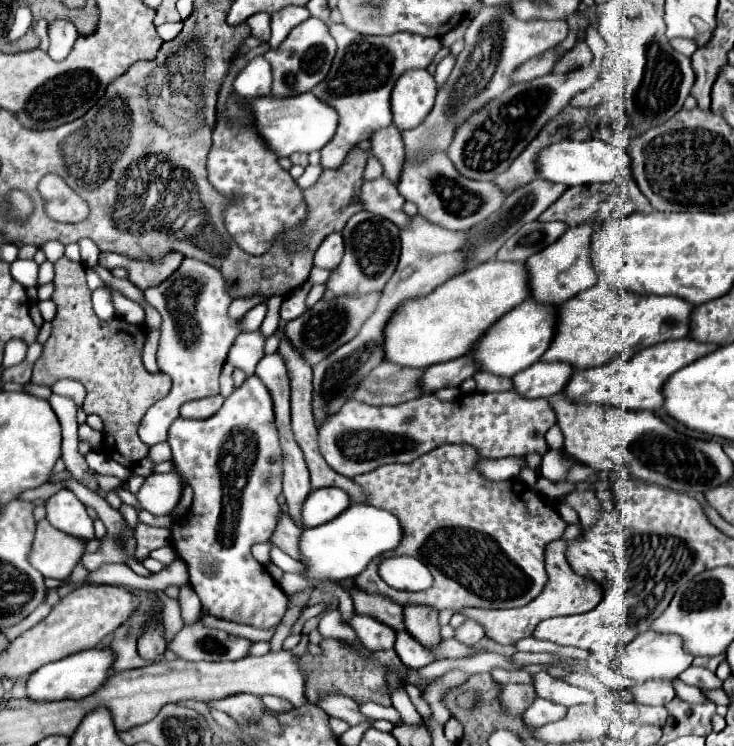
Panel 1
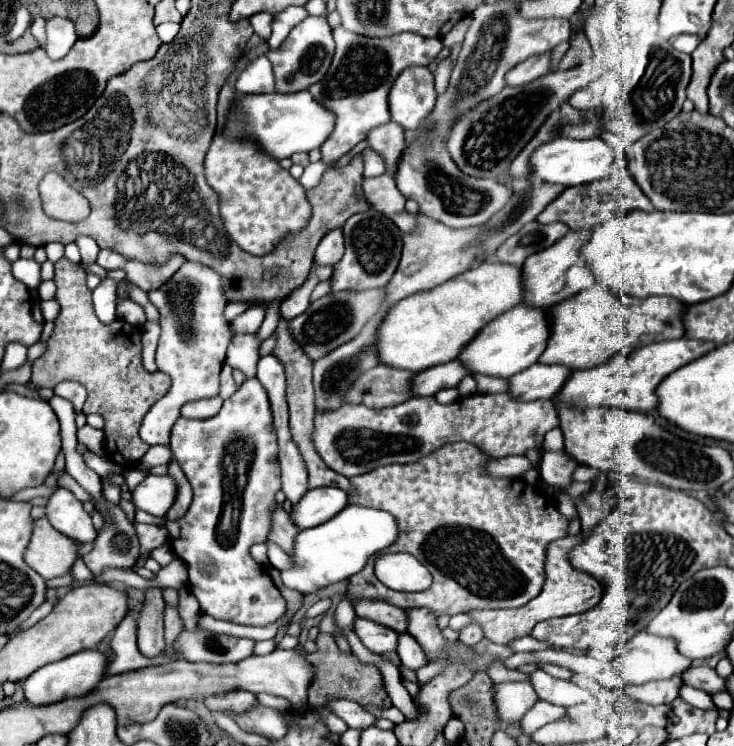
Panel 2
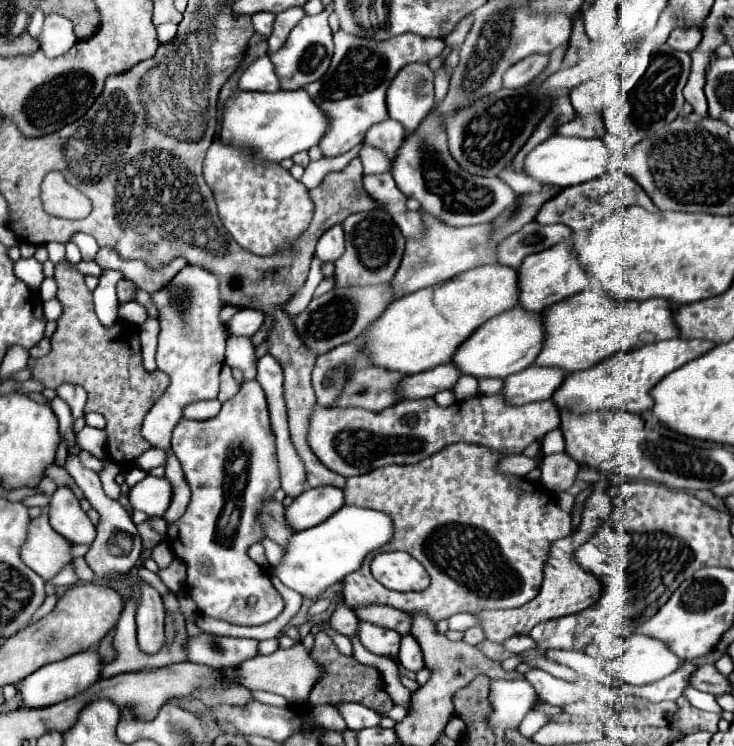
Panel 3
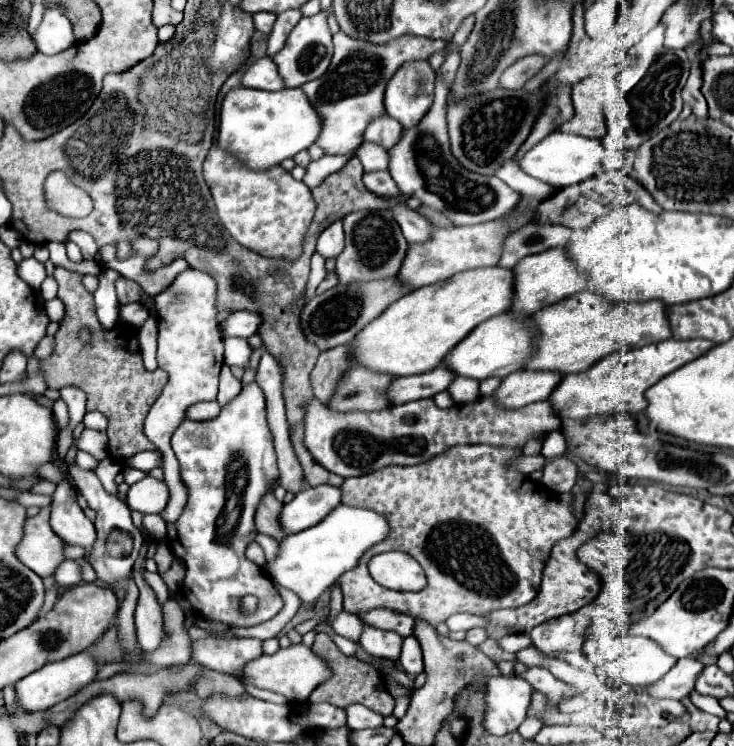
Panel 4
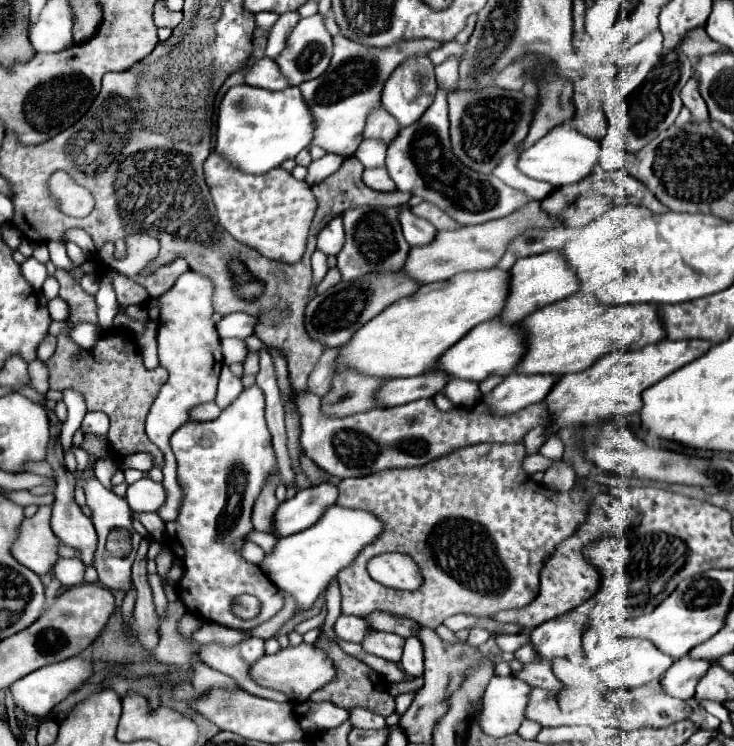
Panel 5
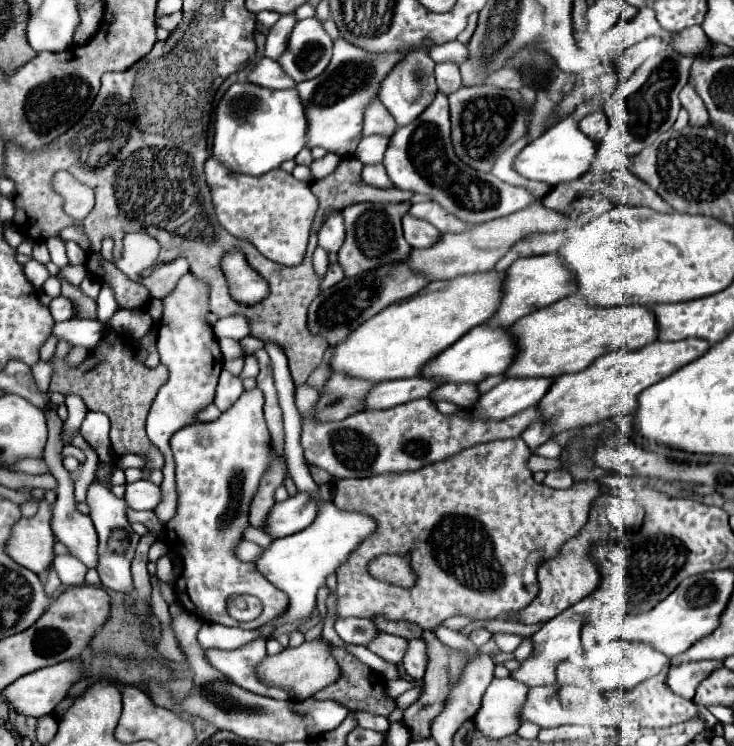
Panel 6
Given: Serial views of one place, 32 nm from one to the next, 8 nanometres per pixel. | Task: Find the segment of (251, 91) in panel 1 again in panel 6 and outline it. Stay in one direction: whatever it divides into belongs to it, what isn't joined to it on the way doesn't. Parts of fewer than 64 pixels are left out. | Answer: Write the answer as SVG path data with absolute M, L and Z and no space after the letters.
M262 58L252 72L248 74L248 82L256 84L256 86L264 86L270 90L284 90L284 88L294 88L296 84L292 80L288 80L288 76L282 72L280 64L270 60L270 58Z

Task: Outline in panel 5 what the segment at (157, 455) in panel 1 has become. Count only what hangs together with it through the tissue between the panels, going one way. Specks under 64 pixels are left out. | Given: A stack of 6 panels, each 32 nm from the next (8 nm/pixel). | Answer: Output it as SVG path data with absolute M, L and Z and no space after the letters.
M137 453L128 455L120 461L120 468L123 470L134 468L142 472L149 471L154 466L153 457L149 453Z

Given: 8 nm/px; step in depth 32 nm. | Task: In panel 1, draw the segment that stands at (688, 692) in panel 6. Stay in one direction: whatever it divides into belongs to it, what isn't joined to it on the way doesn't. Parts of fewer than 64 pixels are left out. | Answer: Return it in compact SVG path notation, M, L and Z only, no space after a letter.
M654 680L634 686L632 694L638 704L648 704L648 706L664 706L676 696L670 682L654 682Z

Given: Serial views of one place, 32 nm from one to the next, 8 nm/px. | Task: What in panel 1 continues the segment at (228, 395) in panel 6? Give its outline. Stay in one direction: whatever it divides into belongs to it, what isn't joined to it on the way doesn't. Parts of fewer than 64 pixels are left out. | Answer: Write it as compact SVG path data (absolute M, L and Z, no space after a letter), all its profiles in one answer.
M226 362L224 368L222 368L222 376L220 376L220 394L222 394L224 398L234 390L234 384L232 384L232 372L234 372L234 366Z

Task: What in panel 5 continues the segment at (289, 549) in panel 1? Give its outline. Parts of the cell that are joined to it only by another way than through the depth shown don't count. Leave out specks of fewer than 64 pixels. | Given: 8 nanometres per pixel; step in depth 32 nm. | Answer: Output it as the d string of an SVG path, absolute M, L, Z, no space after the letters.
M280 474L270 476L262 494L258 496L258 500L254 504L252 522L254 522L254 528L260 530L260 532L268 532L268 534L274 532L274 514L280 506L280 502L274 496L274 490L276 490L278 484L280 484Z

